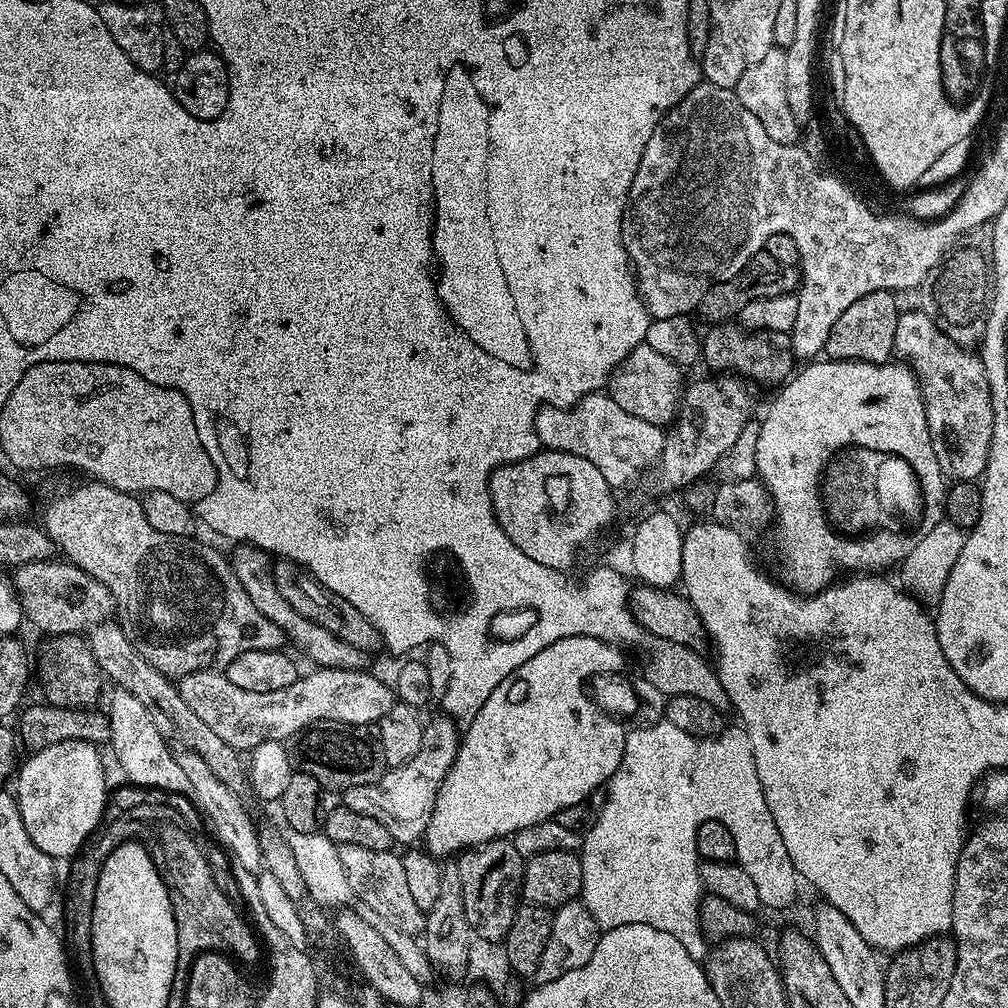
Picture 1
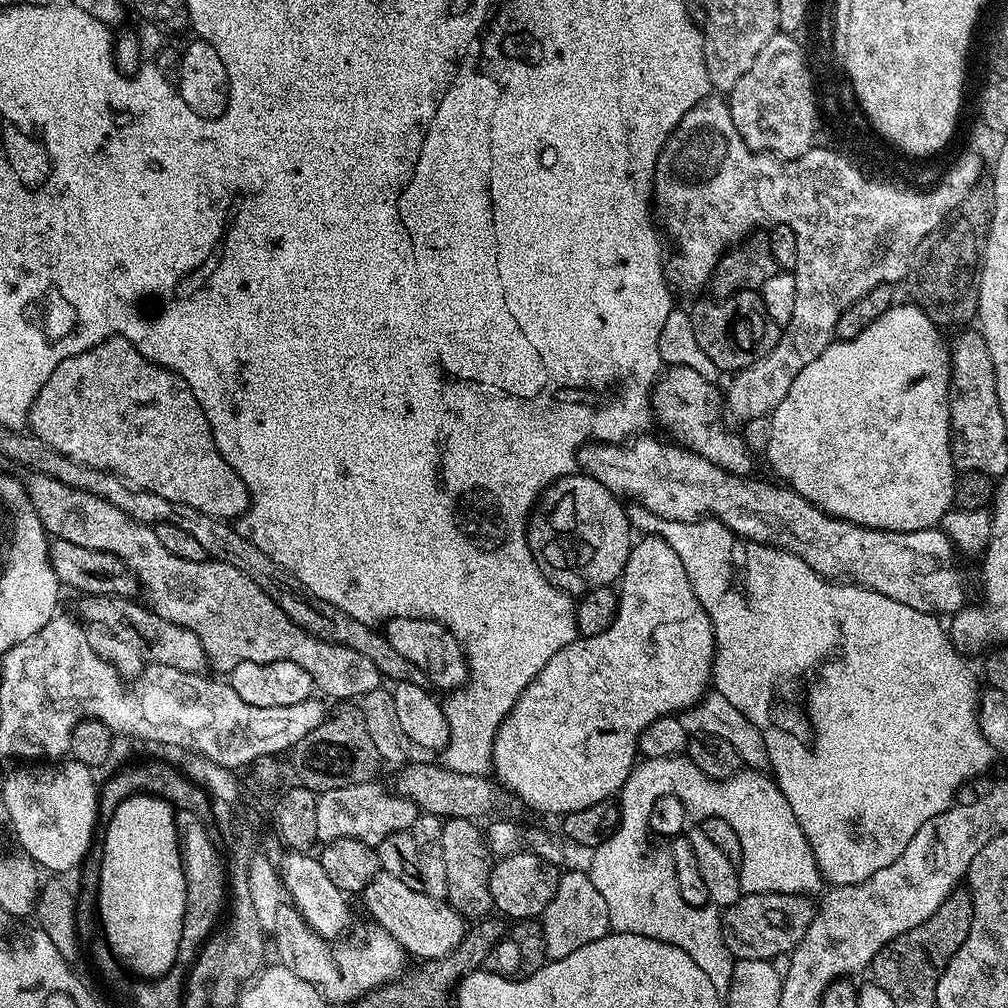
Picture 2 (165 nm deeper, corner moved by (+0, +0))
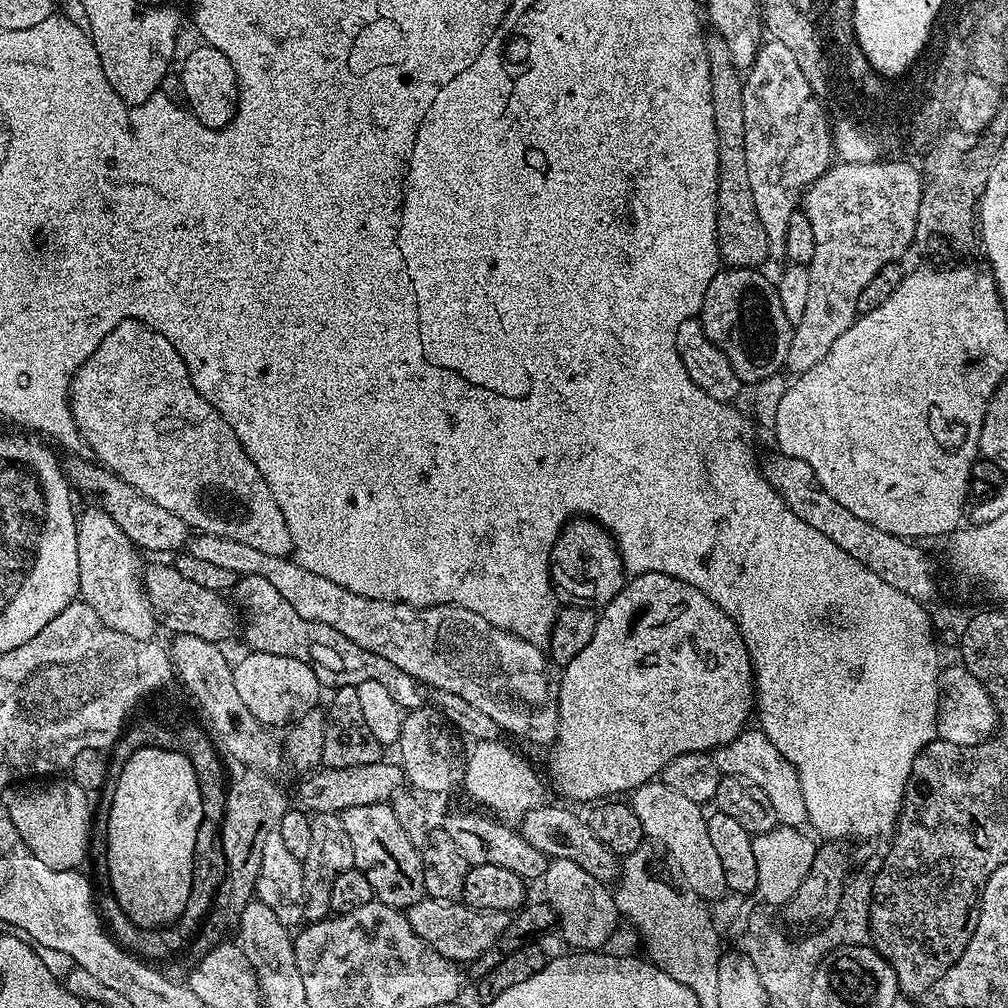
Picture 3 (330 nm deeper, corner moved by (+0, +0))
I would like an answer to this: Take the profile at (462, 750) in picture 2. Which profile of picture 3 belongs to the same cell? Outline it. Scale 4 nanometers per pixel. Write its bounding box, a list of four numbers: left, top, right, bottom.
[462,739,545,818]

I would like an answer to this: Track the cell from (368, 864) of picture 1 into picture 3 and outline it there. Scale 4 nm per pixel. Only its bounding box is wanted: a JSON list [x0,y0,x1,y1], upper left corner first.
[406,900,510,962]

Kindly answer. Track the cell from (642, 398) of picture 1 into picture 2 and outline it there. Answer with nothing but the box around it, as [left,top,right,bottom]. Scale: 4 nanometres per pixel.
[652,366,753,477]

